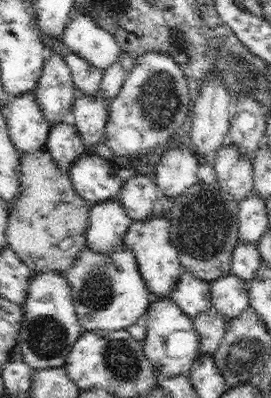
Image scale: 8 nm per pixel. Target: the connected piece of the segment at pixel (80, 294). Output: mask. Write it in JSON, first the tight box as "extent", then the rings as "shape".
{"extent":[63,244,151,332],"shape":[[[86,244],[81,251],[79,260],[75,261],[63,275],[70,282],[73,304],[75,305],[76,315],[83,331],[97,332],[129,329],[145,317],[151,305],[151,294],[147,288],[145,279],[142,278],[139,272],[137,260],[133,252],[125,244],[119,252],[113,252],[111,256],[94,253]]]}

